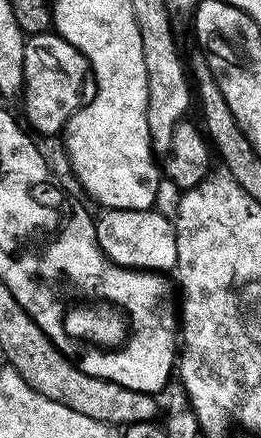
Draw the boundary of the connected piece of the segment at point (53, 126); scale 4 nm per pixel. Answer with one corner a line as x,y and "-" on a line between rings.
53,30
27,35
22,79
24,91
20,100
26,103
25,123
35,133
43,132
46,136
54,136
58,132
59,135
68,121
79,111
83,103
82,87
85,84
88,84
88,65
84,54
80,54
76,46
69,44

